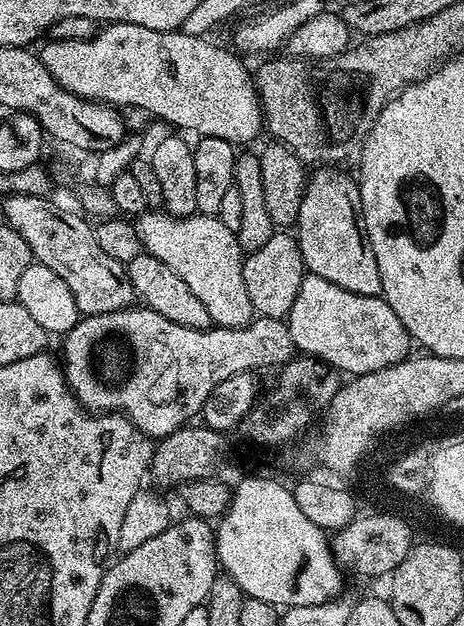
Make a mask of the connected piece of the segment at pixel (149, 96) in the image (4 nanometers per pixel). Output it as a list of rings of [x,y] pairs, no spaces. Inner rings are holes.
[[[109,24],[100,27],[93,38],[88,40],[47,40],[43,49],[38,49],[37,55],[40,62],[49,70],[49,74],[65,90],[77,94],[83,100],[95,100],[98,104],[109,104],[120,110],[126,108],[140,108],[143,112],[148,112],[151,116],[156,116],[159,120],[164,120],[167,124],[172,124],[172,129],[182,130],[184,133],[196,132],[196,137],[212,136],[213,138],[224,139],[234,146],[247,144],[260,131],[264,131],[264,119],[262,106],[259,102],[259,95],[256,92],[252,69],[247,69],[230,47],[222,48],[219,44],[214,44],[211,38],[206,35],[194,37],[190,34],[183,34],[180,30],[174,32],[158,32],[157,30],[145,30],[145,26],[133,26],[132,24]]]

